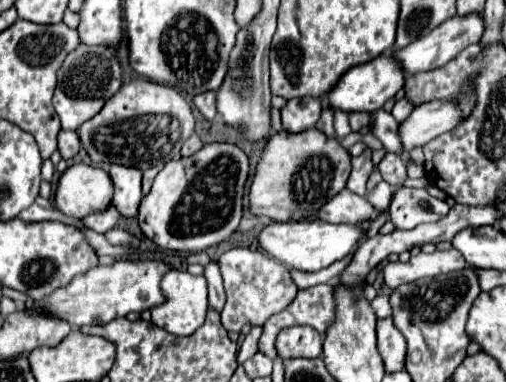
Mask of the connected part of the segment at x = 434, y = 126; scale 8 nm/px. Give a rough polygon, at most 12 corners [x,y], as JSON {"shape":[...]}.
{"shape":[[429,101],[399,125],[403,151],[451,131],[473,107]]}

